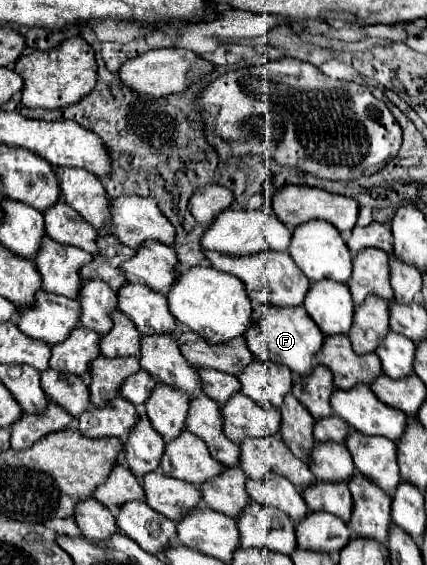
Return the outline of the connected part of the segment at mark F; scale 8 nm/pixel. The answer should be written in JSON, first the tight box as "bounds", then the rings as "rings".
{"bounds":[244,304,324,376],"rings":[[[262,304],[252,314],[252,324],[244,334],[248,346],[252,342],[252,352],[260,360],[274,360],[288,366],[292,372],[306,376],[314,368],[314,354],[320,350],[324,334],[316,322],[308,316],[304,306],[272,306]]]}

